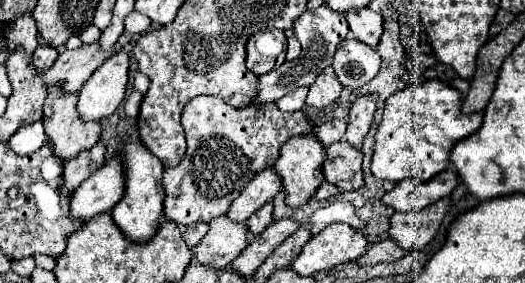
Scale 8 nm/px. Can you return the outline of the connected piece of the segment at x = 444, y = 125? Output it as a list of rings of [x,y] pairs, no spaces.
[[[439,80],[407,86],[385,102],[383,120],[375,134],[371,172],[379,180],[401,182],[405,178],[417,178],[421,182],[429,182],[447,168],[453,144],[473,134],[481,122],[481,114],[463,114],[459,92]]]

